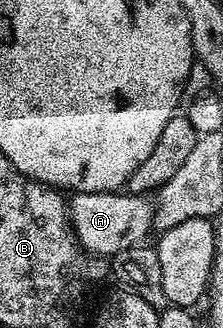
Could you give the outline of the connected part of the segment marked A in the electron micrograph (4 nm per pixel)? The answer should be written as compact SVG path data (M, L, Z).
M73 193L67 204L77 242L88 253L105 259L112 258L119 251L127 251L127 247L142 244L148 238L145 236L153 229L154 202L140 193Z

